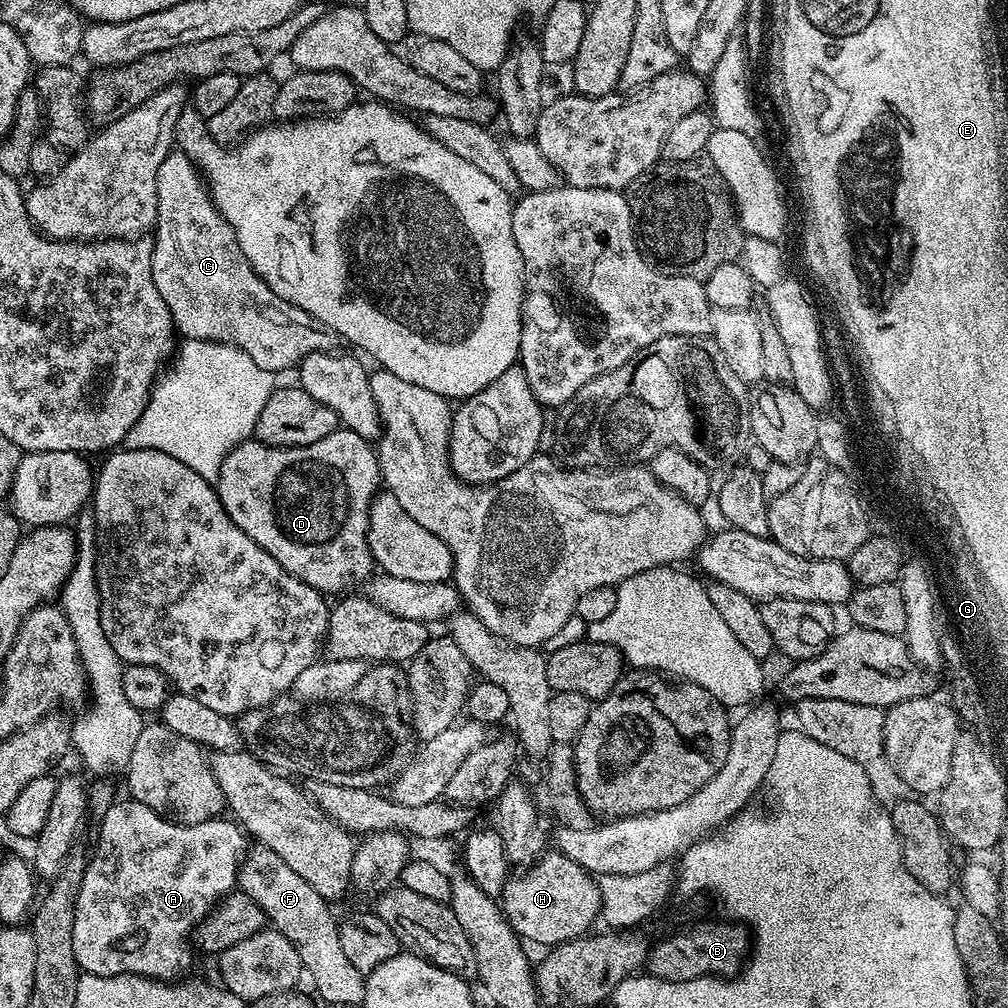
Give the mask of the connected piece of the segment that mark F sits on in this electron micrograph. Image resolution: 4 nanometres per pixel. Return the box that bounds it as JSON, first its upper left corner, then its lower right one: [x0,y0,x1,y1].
[238,846,365,1006]

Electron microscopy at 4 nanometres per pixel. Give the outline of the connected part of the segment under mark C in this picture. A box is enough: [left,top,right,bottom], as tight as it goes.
[154,152,338,374]

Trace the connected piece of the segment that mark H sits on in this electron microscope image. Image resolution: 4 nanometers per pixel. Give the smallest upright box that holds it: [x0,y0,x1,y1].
[498,851,601,945]

